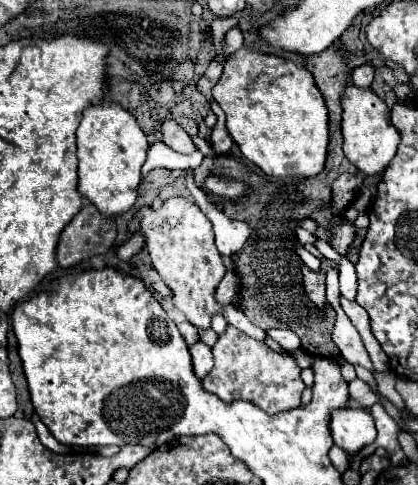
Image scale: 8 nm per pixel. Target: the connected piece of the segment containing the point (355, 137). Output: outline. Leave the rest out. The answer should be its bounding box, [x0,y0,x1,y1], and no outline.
[343,85,401,175]

